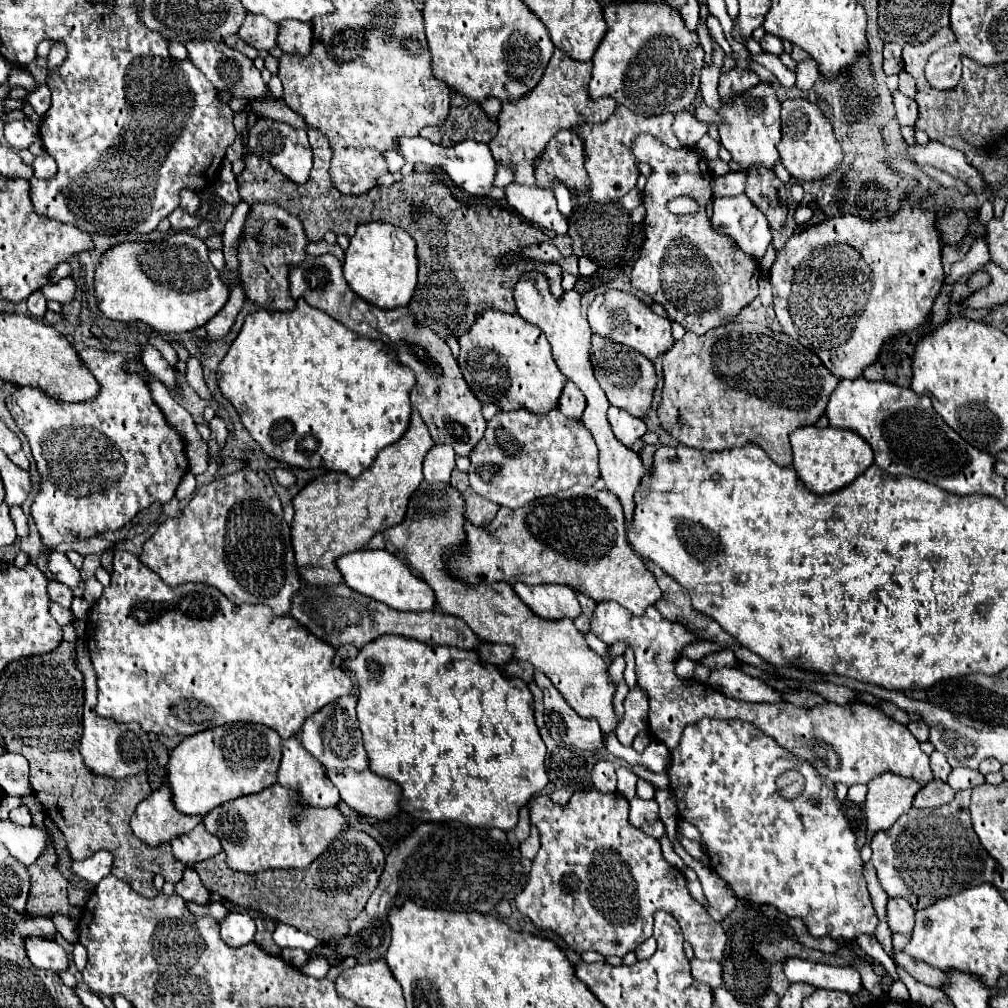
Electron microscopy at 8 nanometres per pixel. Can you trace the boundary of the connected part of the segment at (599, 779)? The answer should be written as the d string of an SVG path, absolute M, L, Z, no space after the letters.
M600 759L592 769L592 781L594 781L594 787L602 793L606 793L606 779L616 779L616 769L612 761Z

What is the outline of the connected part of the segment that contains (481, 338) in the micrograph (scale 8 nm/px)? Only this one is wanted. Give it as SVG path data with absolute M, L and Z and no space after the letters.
M484 311L458 343L458 365L464 381L482 403L496 403L502 411L524 407L536 415L544 415L552 407L558 407L560 393L568 379L554 363L544 333L536 325L524 321L518 313L508 315L502 311Z

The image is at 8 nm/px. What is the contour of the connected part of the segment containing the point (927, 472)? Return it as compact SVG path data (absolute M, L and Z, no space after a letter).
M864 377L854 381L844 379L826 405L826 417L830 419L830 427L854 431L866 439L874 451L876 465L890 475L918 477L956 495L980 493L1000 501L1006 497L1004 477L994 475L994 459L970 447L956 431L948 429L926 395L888 385L886 381L866 381Z

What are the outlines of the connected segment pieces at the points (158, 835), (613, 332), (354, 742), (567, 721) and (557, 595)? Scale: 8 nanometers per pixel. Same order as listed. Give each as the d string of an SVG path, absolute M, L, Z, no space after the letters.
M162 785L136 807L130 819L130 827L132 833L148 847L158 847L162 843L170 843L172 837L188 833L200 821L200 815L192 817L178 813L172 807L172 795L168 791L168 785Z
M606 291L606 293L598 295L592 301L592 305L588 307L588 323L602 337L608 337L608 339L612 339L616 343L626 345L626 347L642 353L650 361L654 361L658 355L664 355L674 343L672 331L670 331L672 329L670 321L666 317L656 315L646 303L642 303L632 293Z
M344 695L338 697L334 703L324 705L324 709L316 711L308 721L304 721L300 731L300 743L304 749L316 757L326 769L344 771L344 769L366 769L368 757L362 745L362 733L356 719L356 695Z
M534 669L534 681L544 693L544 715L550 735L570 747L594 753L600 751L602 733L598 723L594 719L582 719L580 715L576 715L574 709L570 709L564 697L558 693L558 689L550 683L550 679L540 673L540 669Z
M514 585L516 595L528 605L528 609L548 621L576 619L582 609L576 599L574 589L568 585Z

